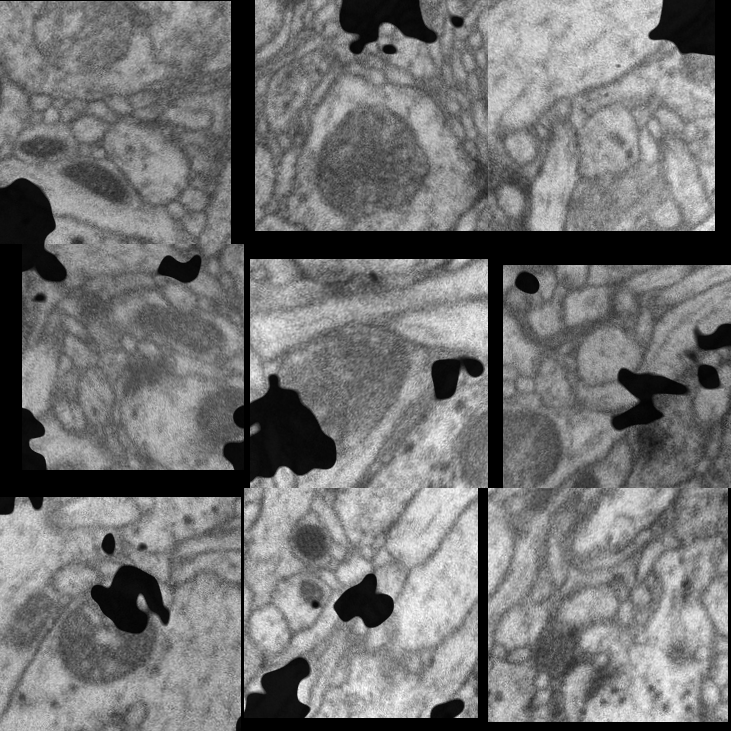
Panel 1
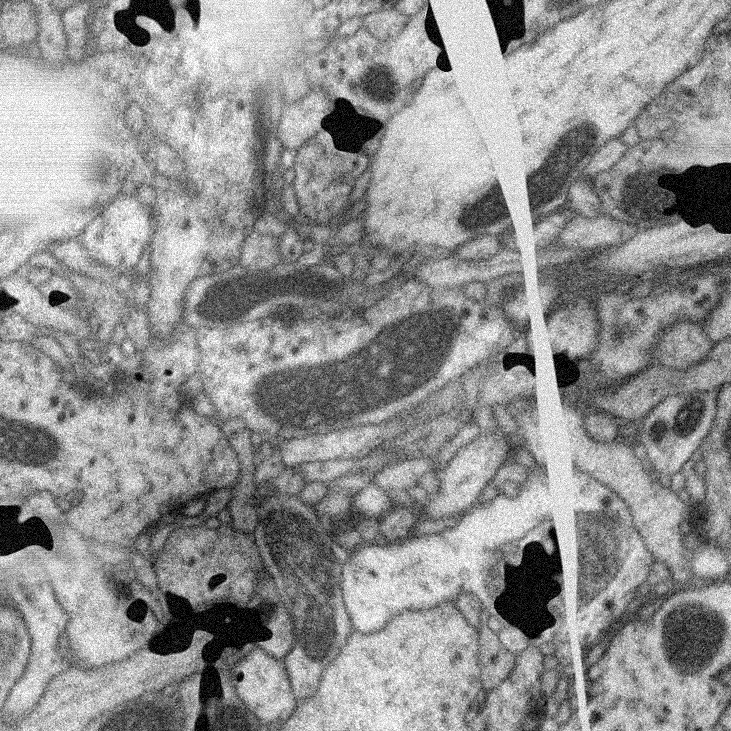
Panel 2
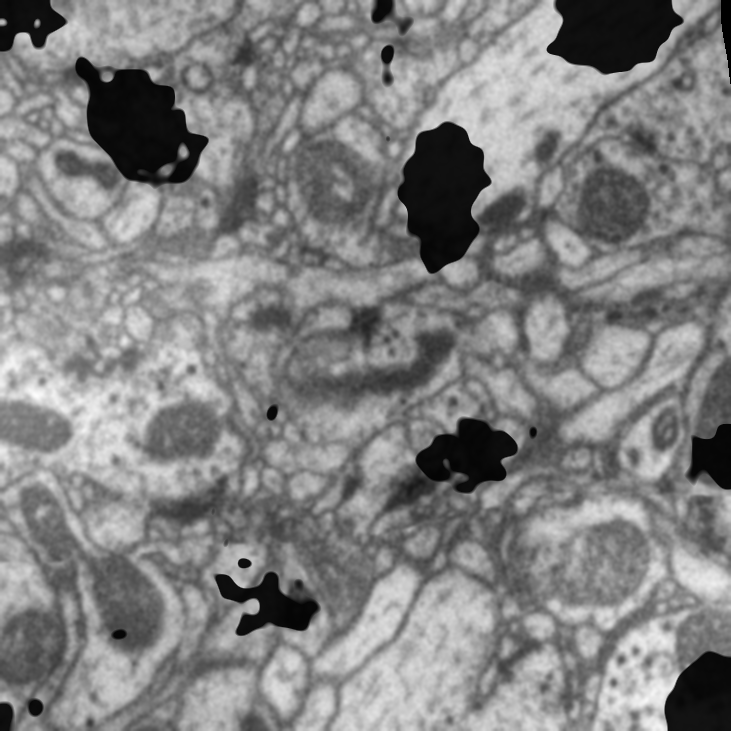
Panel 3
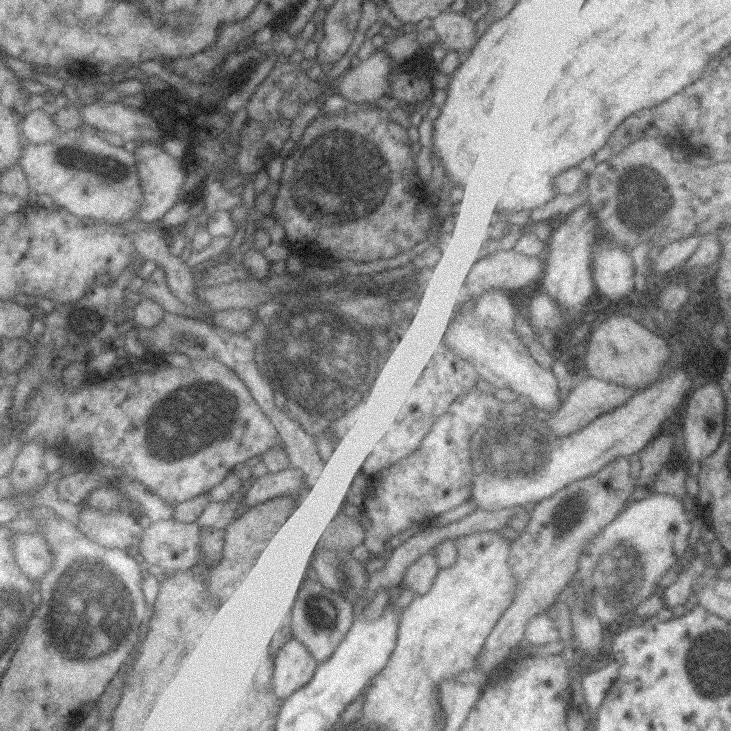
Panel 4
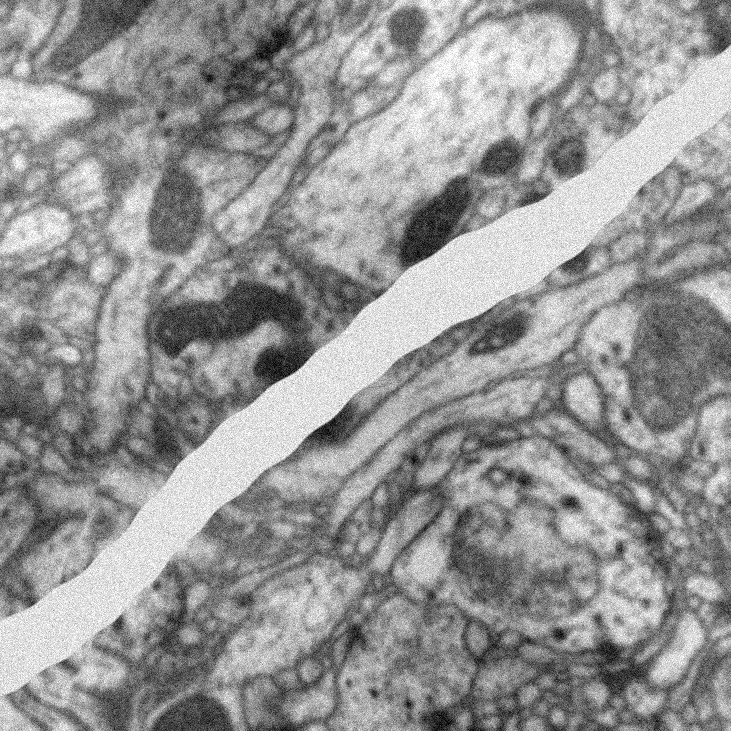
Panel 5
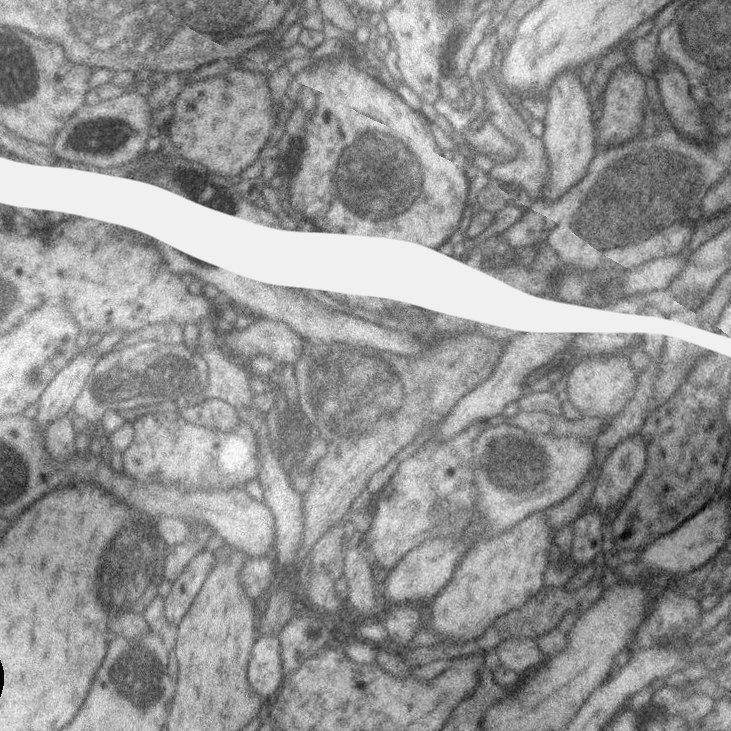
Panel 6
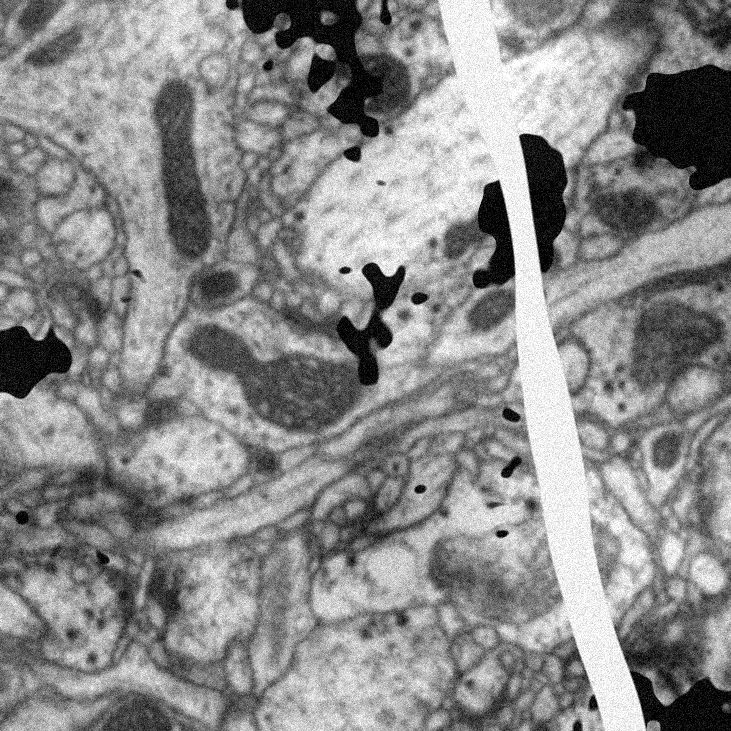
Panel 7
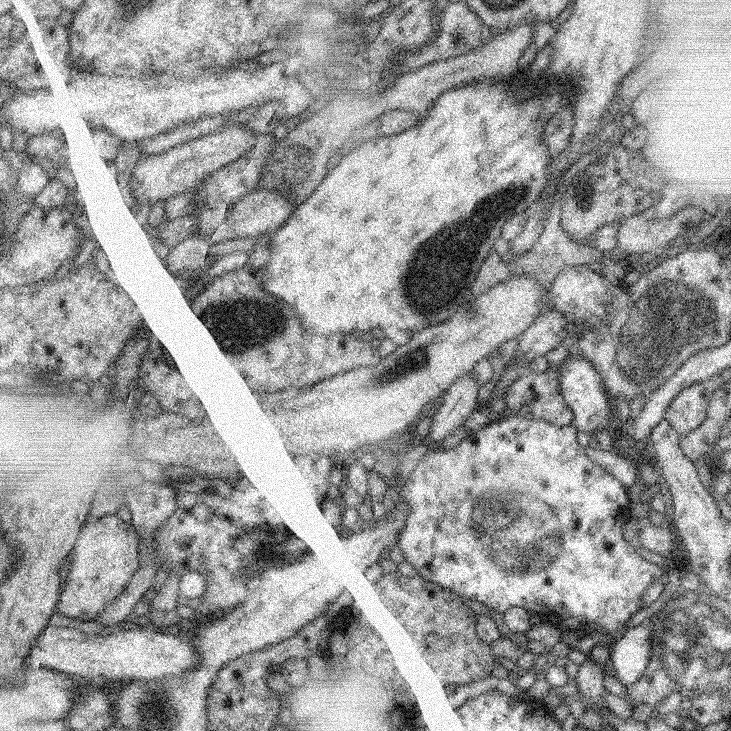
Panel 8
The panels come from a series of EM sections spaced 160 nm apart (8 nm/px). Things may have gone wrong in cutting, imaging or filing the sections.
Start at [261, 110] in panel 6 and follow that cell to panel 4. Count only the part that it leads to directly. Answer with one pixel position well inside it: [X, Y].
[161, 176]

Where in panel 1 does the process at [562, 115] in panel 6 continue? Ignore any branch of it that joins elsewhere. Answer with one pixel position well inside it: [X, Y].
[547, 206]

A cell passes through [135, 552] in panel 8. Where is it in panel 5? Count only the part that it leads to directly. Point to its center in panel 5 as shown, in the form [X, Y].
[137, 623]

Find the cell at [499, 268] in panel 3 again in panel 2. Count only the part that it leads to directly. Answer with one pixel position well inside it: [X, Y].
[600, 233]

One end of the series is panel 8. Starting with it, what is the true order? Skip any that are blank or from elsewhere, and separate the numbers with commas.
8, 5, 7, 2, 3, 4, 1, 6

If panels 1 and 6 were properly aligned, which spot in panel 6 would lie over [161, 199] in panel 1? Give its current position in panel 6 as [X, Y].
[227, 176]

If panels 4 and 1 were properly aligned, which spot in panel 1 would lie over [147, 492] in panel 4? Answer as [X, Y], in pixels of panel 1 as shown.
[164, 518]

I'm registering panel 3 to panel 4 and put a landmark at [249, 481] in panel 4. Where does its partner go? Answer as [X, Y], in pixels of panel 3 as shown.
[246, 489]

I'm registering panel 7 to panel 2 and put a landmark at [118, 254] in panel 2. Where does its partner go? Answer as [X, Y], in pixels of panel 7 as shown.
[105, 244]

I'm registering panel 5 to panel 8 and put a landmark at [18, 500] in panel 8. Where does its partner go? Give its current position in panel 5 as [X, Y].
[35, 446]

